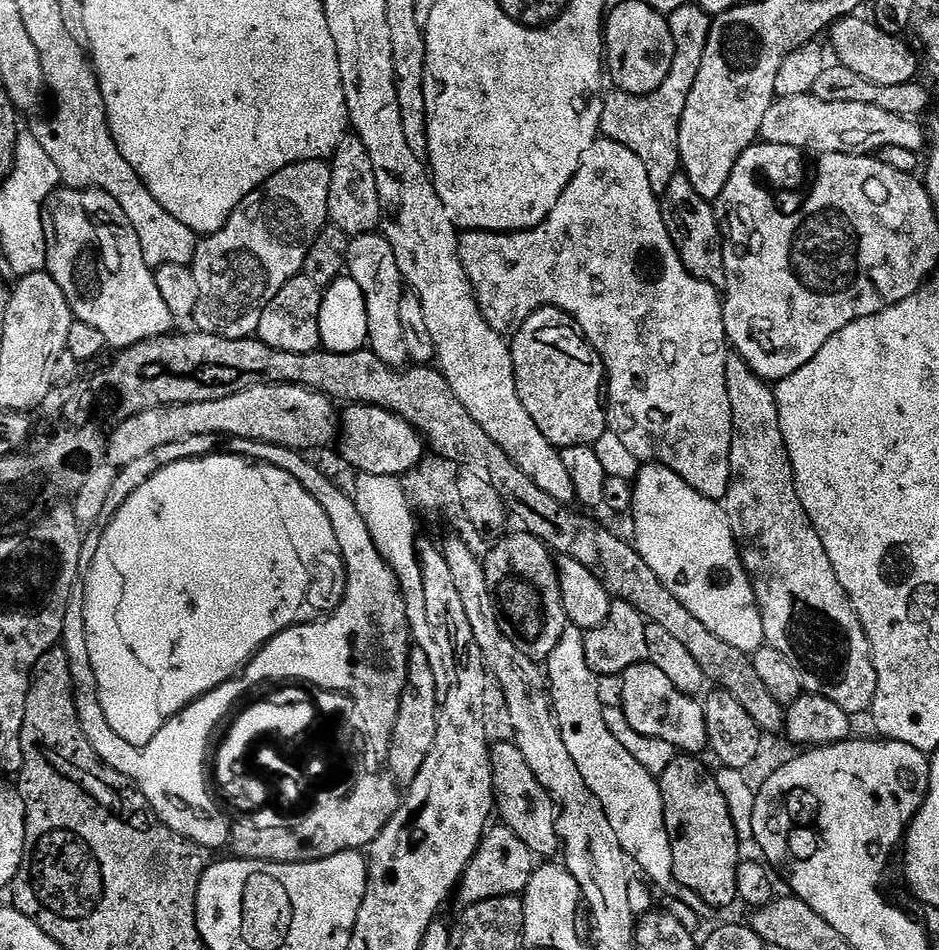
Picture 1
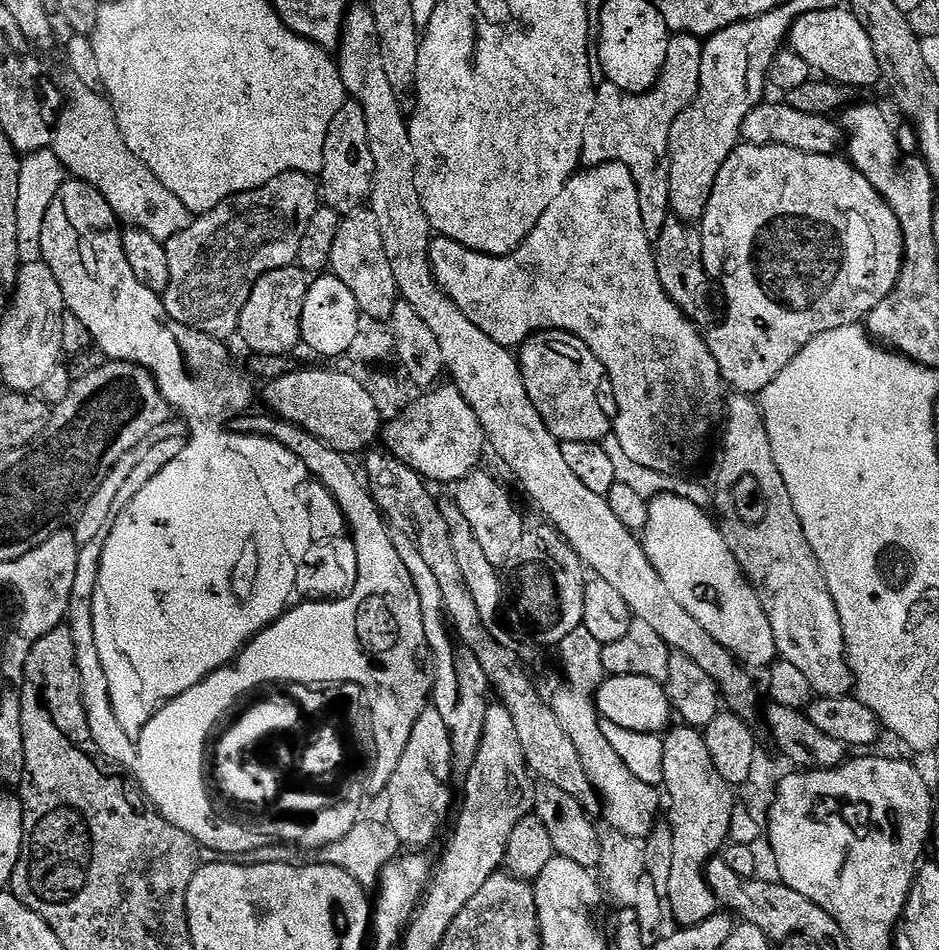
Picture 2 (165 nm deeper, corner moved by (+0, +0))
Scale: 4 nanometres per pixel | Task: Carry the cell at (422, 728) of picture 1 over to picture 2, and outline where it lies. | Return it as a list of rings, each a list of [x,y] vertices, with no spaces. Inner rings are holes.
[[[425,706],[422,714],[414,722],[414,731],[410,734],[410,742],[406,742],[406,750],[399,759],[398,768],[390,778],[386,789],[388,796],[388,816],[386,823],[394,830],[401,845],[408,850],[428,850],[440,836],[444,823],[448,820],[448,806],[452,802],[452,739],[448,729],[448,717],[438,714],[434,706]]]

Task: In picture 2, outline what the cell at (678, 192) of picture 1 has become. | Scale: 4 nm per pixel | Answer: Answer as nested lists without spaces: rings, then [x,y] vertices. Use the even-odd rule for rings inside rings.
[[[669,218],[666,226],[662,226],[662,234],[654,241],[654,251],[658,278],[668,297],[682,309],[684,315],[693,324],[697,326],[715,325],[721,319],[726,305],[721,293],[710,283],[708,271],[704,269],[699,227],[693,226],[686,220]]]

